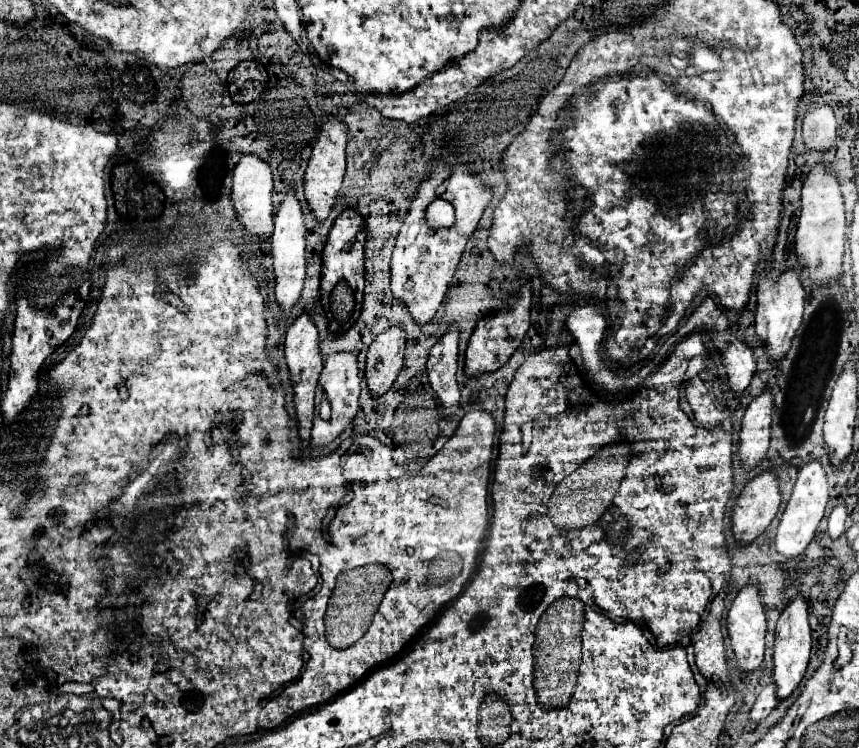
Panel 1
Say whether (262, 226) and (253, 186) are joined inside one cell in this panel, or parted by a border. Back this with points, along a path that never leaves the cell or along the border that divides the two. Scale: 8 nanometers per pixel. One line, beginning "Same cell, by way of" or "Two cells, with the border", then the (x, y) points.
Same cell, by way of (259, 206)

